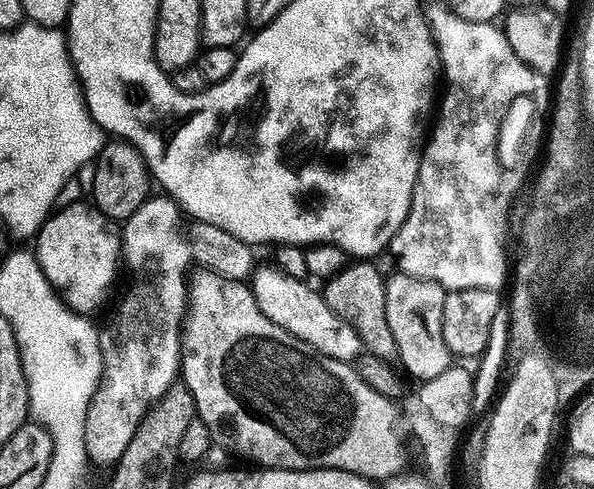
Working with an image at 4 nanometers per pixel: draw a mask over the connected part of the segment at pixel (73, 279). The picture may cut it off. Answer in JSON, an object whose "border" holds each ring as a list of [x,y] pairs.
{"border":[[[92,202],[69,203],[65,208],[54,210],[46,219],[45,224],[35,236],[35,258],[38,265],[43,269],[47,281],[66,300],[71,301],[72,306],[77,309],[93,307],[109,291],[117,271],[119,275],[119,258],[121,256],[121,240],[118,232],[113,232],[114,224],[108,215],[104,215]]]}

